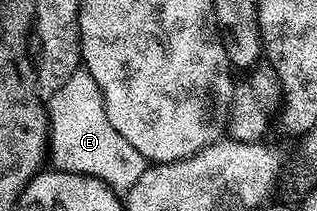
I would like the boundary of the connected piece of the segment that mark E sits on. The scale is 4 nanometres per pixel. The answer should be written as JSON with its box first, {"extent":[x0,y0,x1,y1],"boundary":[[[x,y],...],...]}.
{"extent":[49,68,144,192],"boundary":[[[86,68],[73,72],[61,90],[49,99],[49,162],[54,169],[67,174],[100,178],[116,192],[131,190],[143,175],[144,158],[113,128],[105,112],[101,88]]]}

